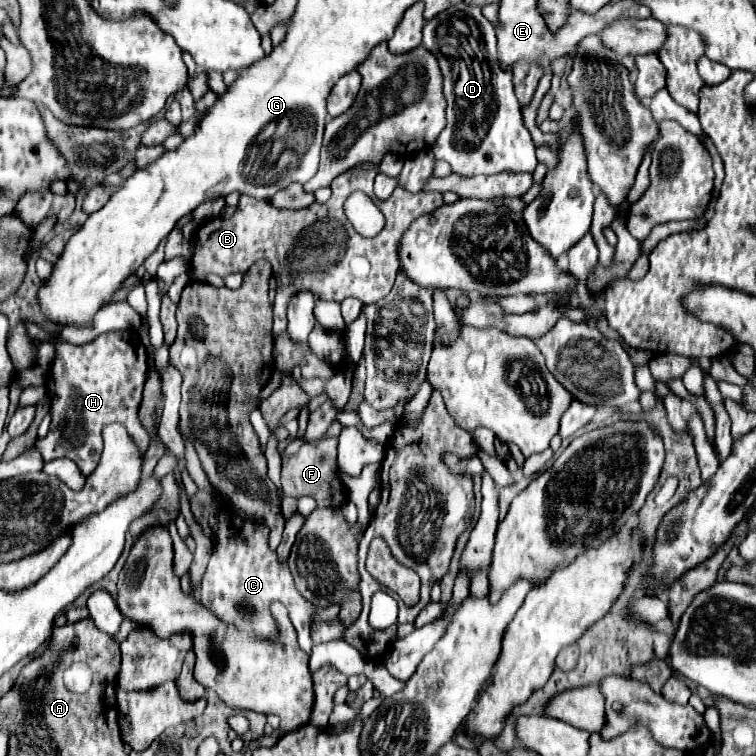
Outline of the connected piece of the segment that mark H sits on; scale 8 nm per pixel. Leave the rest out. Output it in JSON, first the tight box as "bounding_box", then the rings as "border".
{"bounding_box":[37,329,149,475],"border":[[[125,329],[125,331],[111,331],[103,333],[97,339],[93,339],[87,345],[69,345],[69,343],[59,343],[57,345],[57,355],[53,361],[51,369],[51,379],[49,379],[49,397],[51,397],[51,407],[53,407],[53,421],[49,433],[37,441],[37,451],[45,461],[57,459],[57,457],[69,457],[73,459],[79,469],[89,475],[97,467],[97,461],[101,459],[103,453],[103,441],[101,441],[101,429],[109,423],[123,423],[127,427],[129,437],[133,443],[141,449],[141,453],[147,451],[149,447],[149,435],[141,427],[137,419],[137,409],[141,403],[141,393],[143,385],[147,381],[149,373],[149,363],[147,363],[147,347],[143,345],[139,333],[135,329]]]}

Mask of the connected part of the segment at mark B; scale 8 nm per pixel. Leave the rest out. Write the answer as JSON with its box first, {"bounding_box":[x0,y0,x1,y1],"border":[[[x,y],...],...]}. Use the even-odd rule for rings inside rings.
{"bounding_box":[191,169,443,335],"border":[[[373,169],[345,171],[333,179],[333,195],[327,203],[313,203],[305,209],[273,209],[267,199],[241,195],[239,207],[233,217],[217,217],[199,227],[193,239],[191,279],[207,281],[209,273],[215,273],[219,277],[245,273],[245,269],[249,269],[253,261],[269,261],[277,281],[273,335],[281,335],[285,331],[287,305],[293,293],[299,293],[301,289],[309,289],[317,299],[343,301],[345,297],[357,297],[363,303],[377,303],[391,291],[399,269],[399,261],[395,259],[395,245],[399,245],[411,221],[421,217],[423,213],[441,207],[443,197],[439,191],[409,193],[403,185],[397,183],[393,195],[387,201],[381,201],[373,193],[373,177]],[[353,191],[367,193],[385,215],[385,227],[371,239],[359,235],[345,219],[343,203]],[[339,225],[343,225],[347,231],[347,243],[343,245],[343,249],[339,249]]]}

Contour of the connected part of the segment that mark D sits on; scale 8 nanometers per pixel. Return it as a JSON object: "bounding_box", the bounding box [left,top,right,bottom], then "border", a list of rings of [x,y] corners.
{"bounding_box":[423,5,535,175],"border":[[[455,5],[449,13],[443,11],[437,17],[429,19],[423,27],[423,45],[437,57],[443,71],[443,93],[447,99],[447,127],[433,145],[437,159],[447,161],[453,167],[453,173],[459,175],[493,175],[501,171],[535,171],[535,143],[525,129],[521,103],[517,101],[513,89],[513,73],[501,69],[497,61],[497,35],[495,27],[483,17],[479,7]]]}

